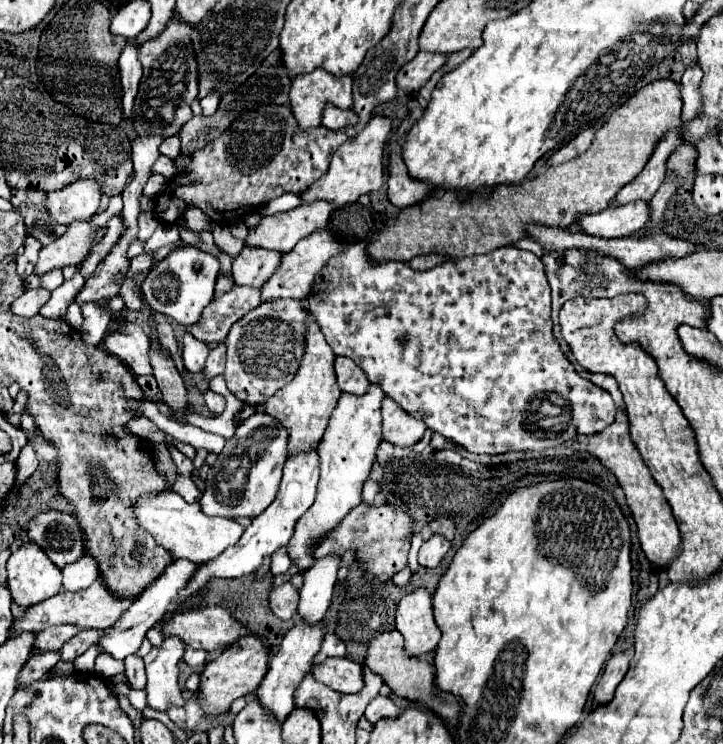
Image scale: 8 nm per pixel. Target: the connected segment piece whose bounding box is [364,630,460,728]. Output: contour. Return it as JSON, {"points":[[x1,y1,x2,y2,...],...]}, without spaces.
{"points":[[392,630,392,632,376,634,374,638,368,640,368,650,366,650,366,656,364,656,364,664,372,674,380,676,386,686,390,686,392,694,396,694,400,698,406,698,410,702,424,704,428,710,438,714,442,718,442,722,446,722,446,726,450,728,458,722,460,704,454,696,450,696,446,692,438,692,434,688,432,658,434,658,434,654,432,656,422,656,418,660,406,660,406,656,402,656,402,634,398,630]]}

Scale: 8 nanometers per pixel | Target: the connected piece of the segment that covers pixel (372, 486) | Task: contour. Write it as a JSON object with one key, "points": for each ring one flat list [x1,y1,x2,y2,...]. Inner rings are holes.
{"points":[[367,479,364,483,362,490,362,500,368,504,372,504,374,501,375,495,377,495,381,490,381,482,374,481,372,479]]}

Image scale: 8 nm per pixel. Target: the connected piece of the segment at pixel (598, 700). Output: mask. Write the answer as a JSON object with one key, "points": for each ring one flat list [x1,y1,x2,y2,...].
{"points":[[624,652,614,654,608,660,608,664,594,688,594,706,604,706,614,698,614,690,622,682,622,678,628,670,628,664,630,664,630,654,624,654]]}

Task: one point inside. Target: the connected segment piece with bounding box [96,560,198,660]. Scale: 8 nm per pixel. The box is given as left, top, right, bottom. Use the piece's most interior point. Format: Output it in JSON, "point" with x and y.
{"point":[124,637]}

